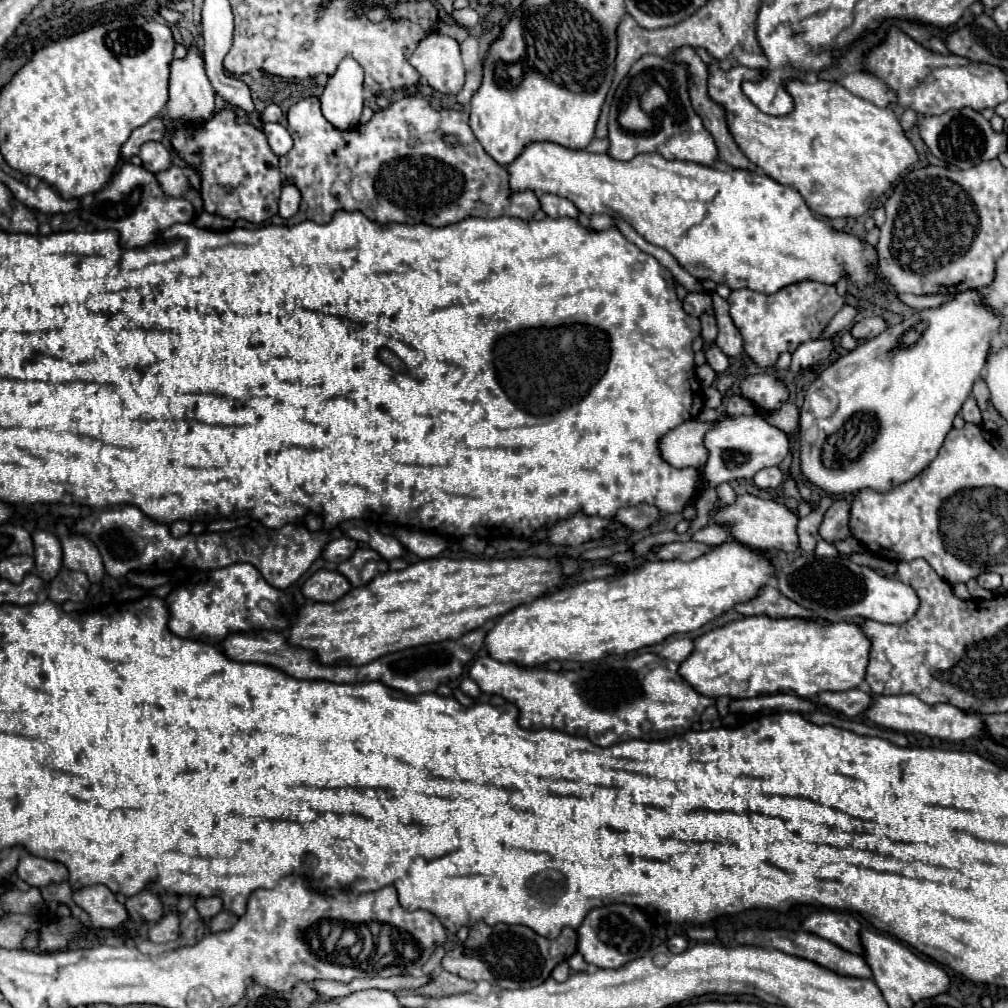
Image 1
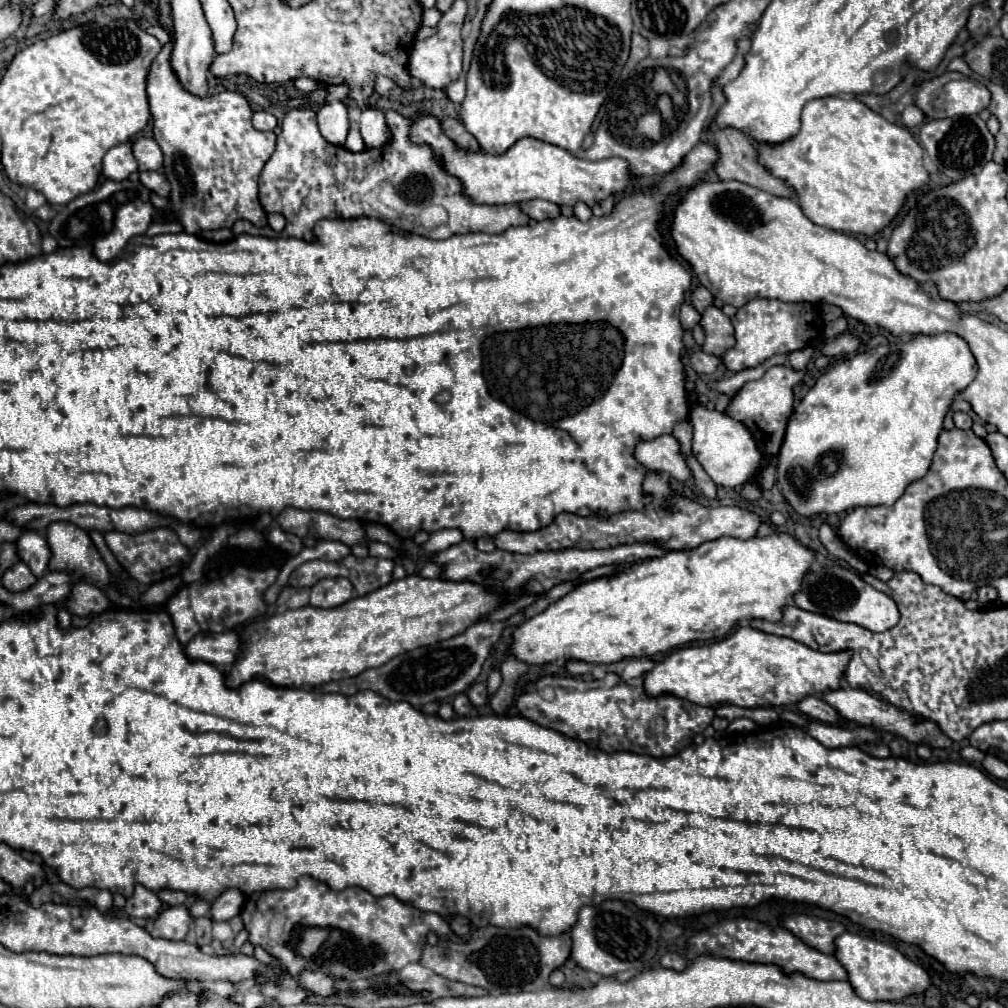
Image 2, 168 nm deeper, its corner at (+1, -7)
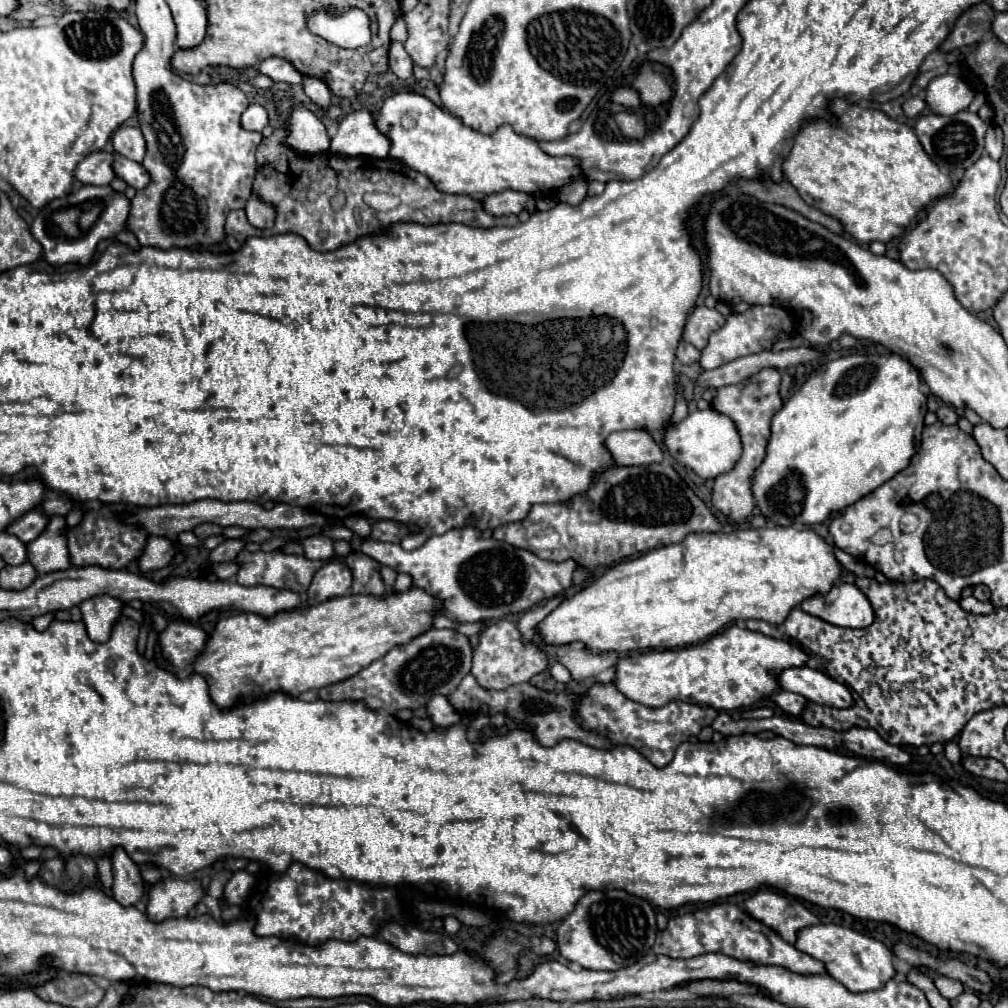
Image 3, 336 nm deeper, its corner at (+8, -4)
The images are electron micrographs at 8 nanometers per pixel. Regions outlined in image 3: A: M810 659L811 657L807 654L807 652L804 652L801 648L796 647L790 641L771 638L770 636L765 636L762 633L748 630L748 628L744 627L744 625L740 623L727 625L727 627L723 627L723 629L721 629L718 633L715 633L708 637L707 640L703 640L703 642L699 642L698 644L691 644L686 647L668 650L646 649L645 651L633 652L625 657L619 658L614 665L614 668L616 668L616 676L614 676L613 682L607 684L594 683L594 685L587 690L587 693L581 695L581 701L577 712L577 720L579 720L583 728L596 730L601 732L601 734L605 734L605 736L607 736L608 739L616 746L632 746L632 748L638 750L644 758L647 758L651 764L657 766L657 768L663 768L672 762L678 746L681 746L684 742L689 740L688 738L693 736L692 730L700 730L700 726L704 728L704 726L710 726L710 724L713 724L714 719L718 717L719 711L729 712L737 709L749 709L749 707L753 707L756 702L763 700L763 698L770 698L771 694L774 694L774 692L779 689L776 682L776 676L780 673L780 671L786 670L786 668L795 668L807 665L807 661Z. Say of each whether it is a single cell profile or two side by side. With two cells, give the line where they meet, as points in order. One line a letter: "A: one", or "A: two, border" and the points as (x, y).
A: two, border (612, 683), (630, 699), (650, 707), (660, 707), (679, 699), (713, 707), (718, 711)

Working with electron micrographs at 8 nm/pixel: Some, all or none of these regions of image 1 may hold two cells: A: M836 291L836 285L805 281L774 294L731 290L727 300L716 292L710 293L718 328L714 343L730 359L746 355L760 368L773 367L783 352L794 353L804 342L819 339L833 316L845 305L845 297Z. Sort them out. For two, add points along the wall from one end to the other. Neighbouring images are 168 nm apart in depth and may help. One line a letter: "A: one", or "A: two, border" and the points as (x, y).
A: two, border (727, 300), (728, 313), (742, 338), (742, 352), (744, 354)

